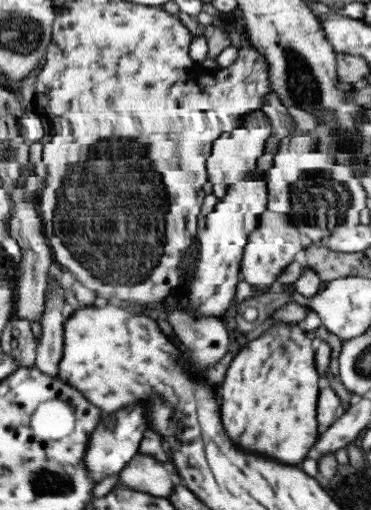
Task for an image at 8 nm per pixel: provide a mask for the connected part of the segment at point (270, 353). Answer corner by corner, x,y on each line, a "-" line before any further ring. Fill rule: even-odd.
272,321
263,334
250,341
242,352
238,352
226,371
220,396
220,408
224,406
224,426
228,426
228,434
236,438
236,444
244,450
256,450
258,454
280,458
280,462
300,464
306,456
306,450
316,442
314,410
318,394
318,374
314,368
316,362
315,356
312,356
310,340
296,324
284,324
284,321

